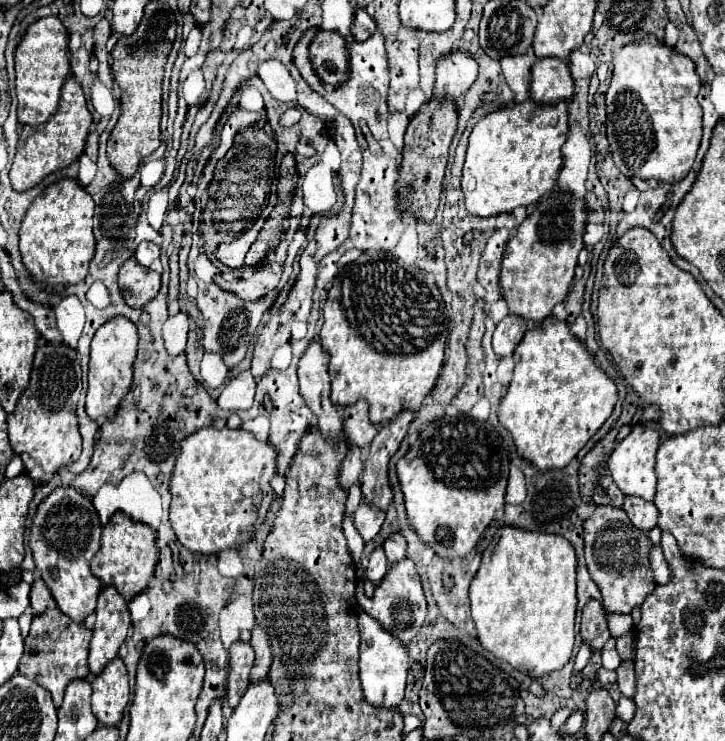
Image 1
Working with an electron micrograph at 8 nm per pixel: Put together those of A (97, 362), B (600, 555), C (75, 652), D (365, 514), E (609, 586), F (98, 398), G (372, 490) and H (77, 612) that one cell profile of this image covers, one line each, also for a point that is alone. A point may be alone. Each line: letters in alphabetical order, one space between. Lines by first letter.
A F
B E
C
D
G
H

